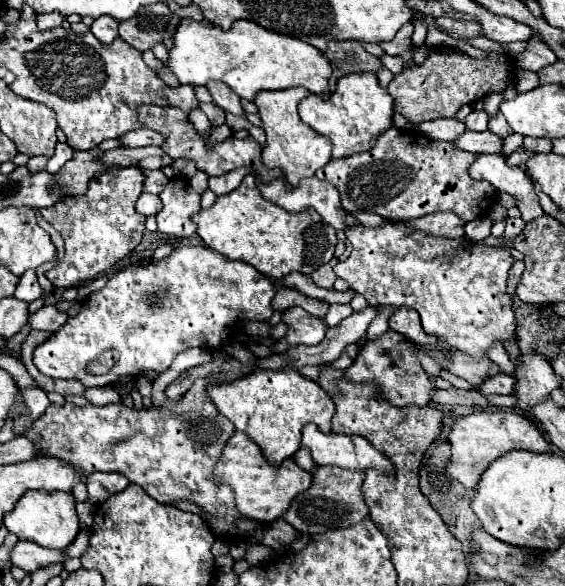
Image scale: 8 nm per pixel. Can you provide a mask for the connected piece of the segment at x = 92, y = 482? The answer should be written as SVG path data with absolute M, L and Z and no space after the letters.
M94 472L86 478L88 486L88 500L92 504L102 504L106 498L110 498L116 492L122 492L128 486L128 478L116 472Z

